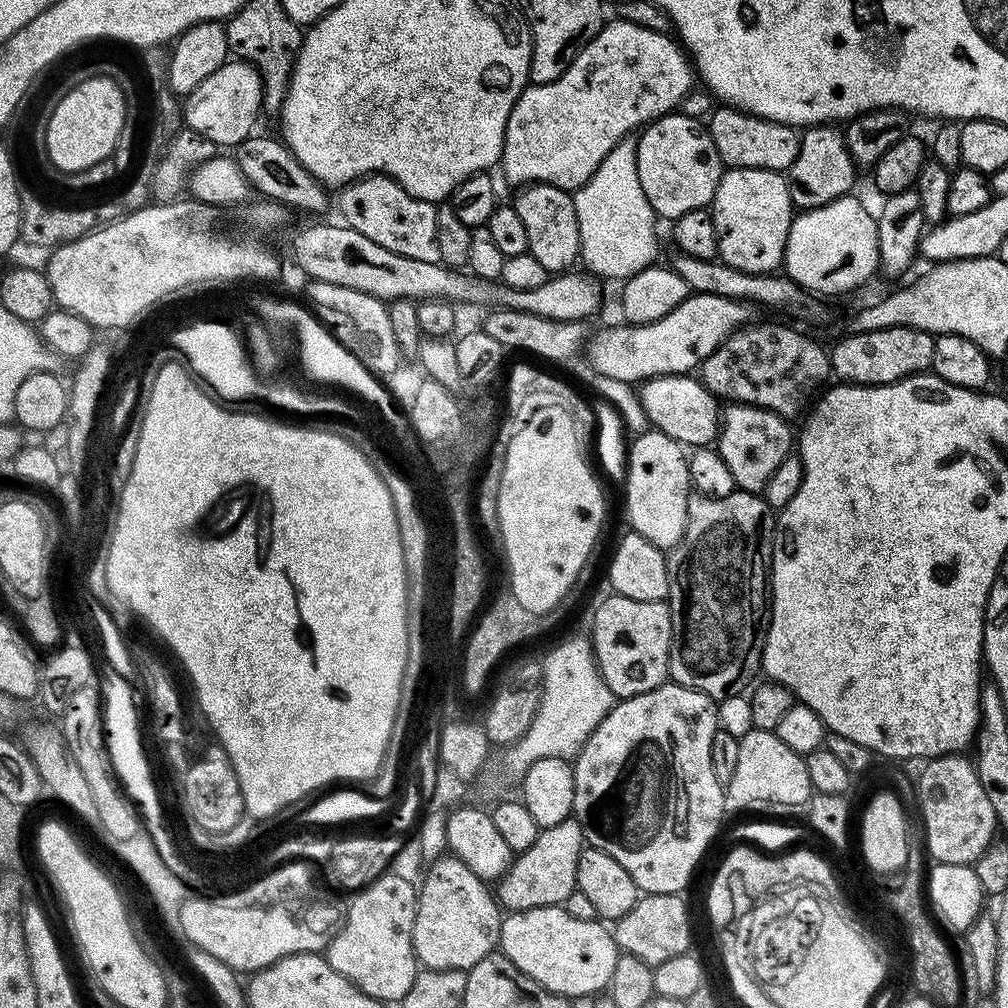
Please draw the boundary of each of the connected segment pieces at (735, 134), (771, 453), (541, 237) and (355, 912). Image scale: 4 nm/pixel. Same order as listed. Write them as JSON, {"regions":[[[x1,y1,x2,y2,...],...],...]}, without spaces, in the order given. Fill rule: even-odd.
{"regions":[[[720,106,707,117,706,127,725,169,757,168,784,174,794,158,798,158,801,133,788,124,758,120,755,116,741,114,731,107]],[[732,402,723,409,718,451,730,474,734,474,737,489,763,493,766,482,770,482,770,474,774,474,774,470,782,466,782,458,793,451,794,428,792,432,791,426,787,419,754,405]],[[525,184,514,199,514,207,518,210,518,218,522,218,526,226,526,242,528,253,542,266,546,266,549,274,569,271,574,262,581,259,578,215,575,214,573,193,567,188,559,188,553,184]],[[385,874,347,901,344,923,326,949,328,964,370,998,403,1001,418,971,414,954,414,918,418,888,404,876]]]}

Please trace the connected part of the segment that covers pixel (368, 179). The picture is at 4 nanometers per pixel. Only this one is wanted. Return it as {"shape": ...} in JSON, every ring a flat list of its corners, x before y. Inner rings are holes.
{"shape":[[373,173,352,181,345,185,338,195,340,195,340,210,343,216,341,219,347,227,365,235,372,242,377,242,378,246,383,246,386,250,402,254,403,257,414,258,415,261,420,262,439,263,441,254,438,249,437,226,435,225,437,205,433,201,414,198,393,179,380,173]]}

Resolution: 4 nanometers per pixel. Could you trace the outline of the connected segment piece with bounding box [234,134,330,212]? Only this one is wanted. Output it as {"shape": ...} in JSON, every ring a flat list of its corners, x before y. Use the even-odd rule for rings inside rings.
{"shape":[[252,134,242,141,234,152,236,165,242,170,249,185,261,192,261,197,275,202,285,209,297,208,300,212,324,212,328,208,329,189,294,158,294,154,283,139]]}

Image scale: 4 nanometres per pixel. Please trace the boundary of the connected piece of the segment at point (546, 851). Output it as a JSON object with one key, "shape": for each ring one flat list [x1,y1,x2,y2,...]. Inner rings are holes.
{"shape":[[575,818,558,822,558,826,539,829,534,838,534,846,519,853,495,885,494,895,497,901,512,912,562,906,566,898,570,898,570,894,577,891,578,858,585,847,582,826]]}

